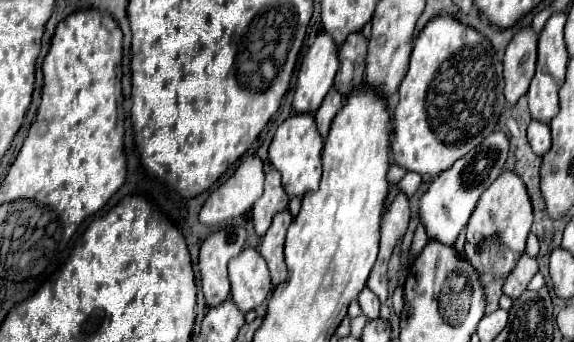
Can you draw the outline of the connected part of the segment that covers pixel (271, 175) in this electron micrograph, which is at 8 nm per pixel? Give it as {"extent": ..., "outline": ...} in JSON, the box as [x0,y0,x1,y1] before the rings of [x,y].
{"extent":[251,169,289,237],"outline":[[[267,169],[265,173],[265,193],[261,199],[253,205],[251,219],[255,225],[255,233],[263,237],[273,221],[273,215],[279,211],[285,211],[289,205],[289,195],[285,193],[281,185],[281,175],[275,169]]]}

